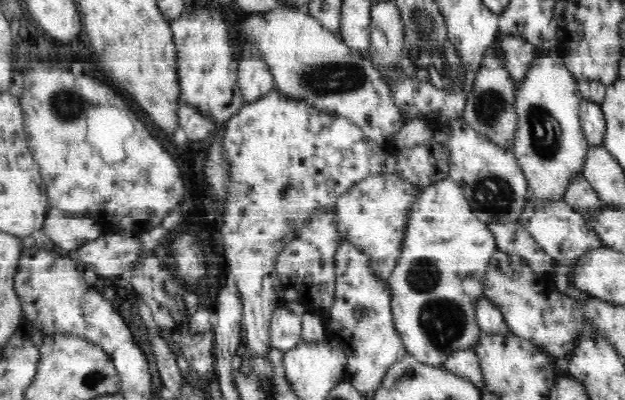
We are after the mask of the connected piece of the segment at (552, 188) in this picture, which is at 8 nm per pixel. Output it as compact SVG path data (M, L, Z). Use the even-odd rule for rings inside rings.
M553 53L539 56L525 78L520 81L515 90L517 111L517 132L515 132L512 153L515 155L523 174L526 176L528 184L527 201L535 198L545 202L557 202L564 198L567 190L568 181L576 173L582 174L583 167L591 145L583 135L583 129L580 123L580 106L583 102L583 96L580 95L578 83L568 74L567 67L563 64L563 59L555 56Z

